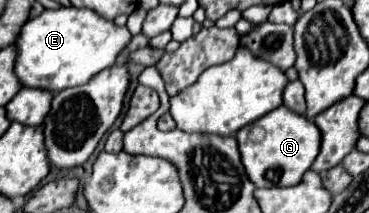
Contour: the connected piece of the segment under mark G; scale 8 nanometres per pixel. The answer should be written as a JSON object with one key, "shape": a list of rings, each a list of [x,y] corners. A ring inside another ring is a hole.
{"shape":[[[279,106],[273,112],[265,114],[261,120],[255,120],[253,124],[241,128],[237,142],[247,176],[257,188],[295,186],[301,182],[303,174],[311,168],[313,160],[319,154],[321,132],[313,120],[289,110],[287,106]]]}

